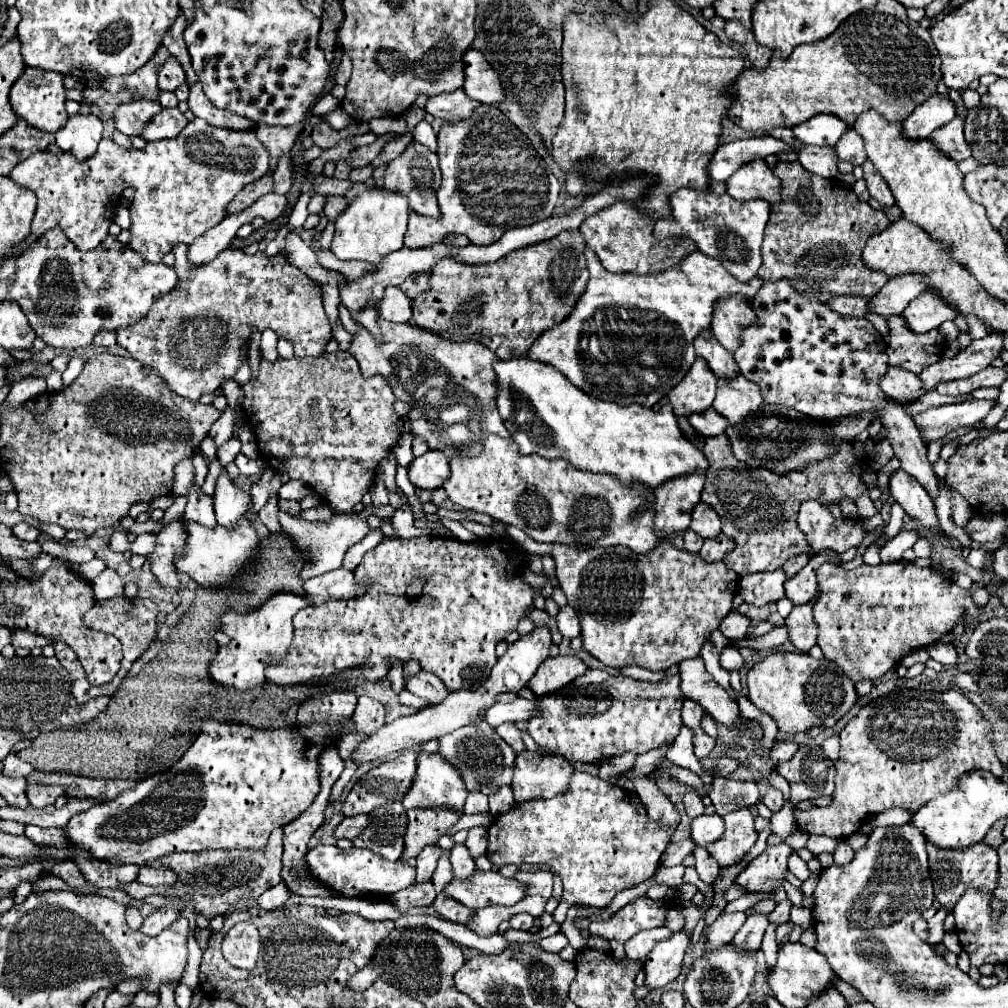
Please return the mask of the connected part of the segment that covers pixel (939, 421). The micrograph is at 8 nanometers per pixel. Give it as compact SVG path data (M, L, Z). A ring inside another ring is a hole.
M964 401L954 405L942 405L942 407L930 407L922 413L916 413L912 419L916 427L920 429L922 441L928 445L936 439L946 437L948 433L960 429L960 427L972 427L978 421L982 421L988 411L996 405L996 401Z

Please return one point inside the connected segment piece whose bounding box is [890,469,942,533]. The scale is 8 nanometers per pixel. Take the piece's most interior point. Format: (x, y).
(908, 492)

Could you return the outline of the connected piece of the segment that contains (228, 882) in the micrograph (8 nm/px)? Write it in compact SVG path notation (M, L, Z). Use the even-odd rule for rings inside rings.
M283 828L272 831L268 845L260 851L200 851L200 853L170 853L156 861L156 865L172 867L180 875L176 889L168 897L178 897L182 903L192 903L206 919L226 913L238 899L258 899L264 891L274 887L281 879L283 854Z

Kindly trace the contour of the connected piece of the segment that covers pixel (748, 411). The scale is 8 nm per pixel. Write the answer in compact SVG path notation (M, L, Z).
M744 375L736 377L718 377L718 393L712 403L712 407L730 419L730 423L738 423L742 417L752 415L758 411L758 407L764 403L760 389L756 383L744 379Z

